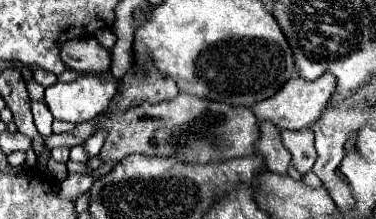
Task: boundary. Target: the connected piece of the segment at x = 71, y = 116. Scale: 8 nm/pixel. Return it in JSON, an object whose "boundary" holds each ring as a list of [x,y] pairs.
{"boundary":[[[82,75],[72,83],[56,83],[48,87],[44,101],[54,119],[78,125],[102,115],[116,89],[116,79],[102,83],[94,75]]]}

